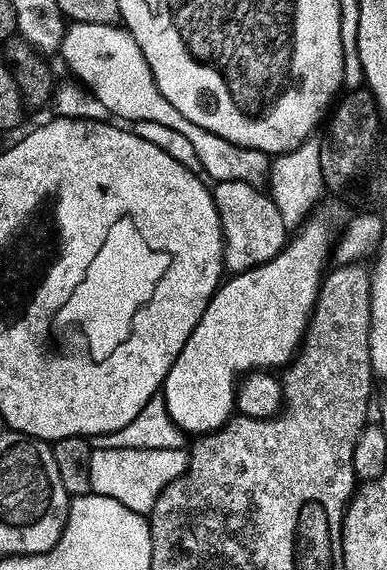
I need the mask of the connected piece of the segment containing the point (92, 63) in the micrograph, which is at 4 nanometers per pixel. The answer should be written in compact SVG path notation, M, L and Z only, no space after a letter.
M72 22L63 34L62 55L68 69L75 74L72 76L84 87L88 87L97 101L102 101L105 109L109 109L116 120L131 119L132 124L157 122L158 125L165 125L168 129L184 134L186 140L193 145L202 174L208 180L215 183L245 181L259 185L262 184L262 179L264 182L268 178L272 160L264 151L233 145L233 141L225 141L225 137L217 137L217 133L209 133L209 129L193 125L189 117L177 113L177 109L173 109L173 105L165 101L165 97L157 89L151 66L145 61L139 42L126 27L115 23Z

